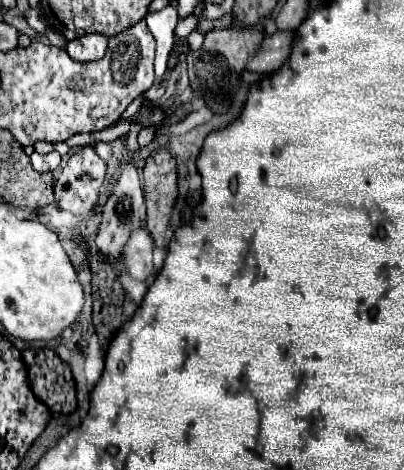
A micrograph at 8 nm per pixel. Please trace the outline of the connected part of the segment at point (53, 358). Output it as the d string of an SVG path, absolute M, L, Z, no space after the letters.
M50 348L26 350L22 356L34 396L52 412L70 416L76 410L76 392L68 364L64 364Z

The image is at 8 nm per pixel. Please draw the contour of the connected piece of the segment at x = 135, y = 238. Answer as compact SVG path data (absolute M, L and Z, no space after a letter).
M140 228L132 234L124 248L124 264L126 272L140 282L150 282L156 276L154 262L152 262L154 240L150 238L146 228Z

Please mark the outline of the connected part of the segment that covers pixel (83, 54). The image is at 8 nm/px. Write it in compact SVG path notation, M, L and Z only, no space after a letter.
M86 34L86 36L80 36L76 40L70 40L66 44L66 52L76 62L94 62L94 60L100 60L104 56L106 44L108 44L106 36Z

